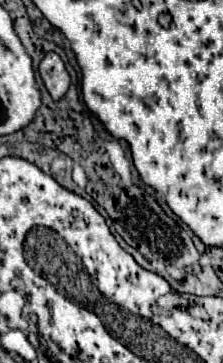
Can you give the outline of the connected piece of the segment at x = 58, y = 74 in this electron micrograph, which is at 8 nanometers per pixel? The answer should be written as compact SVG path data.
M47 54L41 64L39 64L39 74L45 82L45 88L49 90L51 98L57 102L63 98L63 94L69 88L69 74L65 70L65 64L61 62L61 58L57 54Z

